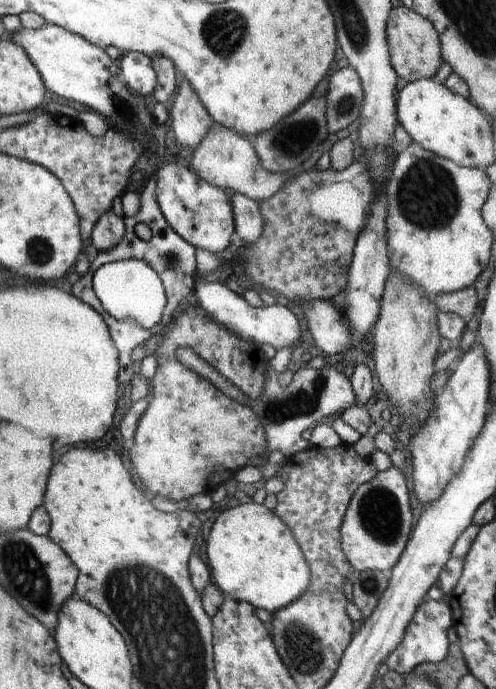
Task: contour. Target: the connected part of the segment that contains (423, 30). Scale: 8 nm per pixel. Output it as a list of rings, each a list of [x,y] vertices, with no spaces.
[[[392,7],[386,27],[388,52],[392,68],[406,82],[420,79],[433,79],[442,62],[439,34],[434,25],[414,10],[404,7]]]

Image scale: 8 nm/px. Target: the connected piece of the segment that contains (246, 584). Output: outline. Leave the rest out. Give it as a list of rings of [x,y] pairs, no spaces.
[[[248,502],[224,510],[215,520],[206,553],[222,595],[274,613],[292,604],[310,586],[310,569],[290,528],[263,504]]]

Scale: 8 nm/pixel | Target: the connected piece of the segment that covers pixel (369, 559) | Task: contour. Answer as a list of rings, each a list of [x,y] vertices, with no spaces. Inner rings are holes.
[[[392,465],[384,472],[377,471],[370,482],[354,492],[340,527],[340,538],[346,560],[358,572],[391,571],[402,556],[413,531],[409,485],[404,474]]]

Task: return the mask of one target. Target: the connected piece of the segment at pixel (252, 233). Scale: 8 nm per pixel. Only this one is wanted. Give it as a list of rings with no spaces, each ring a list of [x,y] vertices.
[[[229,192],[229,195],[235,218],[236,234],[240,236],[243,244],[250,246],[256,242],[256,238],[262,236],[262,230],[264,230],[258,201],[238,192]]]

